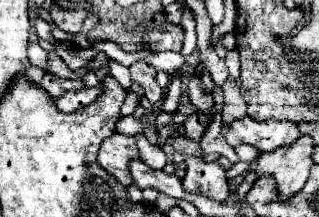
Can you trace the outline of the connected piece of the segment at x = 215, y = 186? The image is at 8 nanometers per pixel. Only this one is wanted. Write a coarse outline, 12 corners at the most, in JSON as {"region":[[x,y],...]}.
{"region":[[185,159],[183,189],[225,201],[229,185],[219,163]]}

